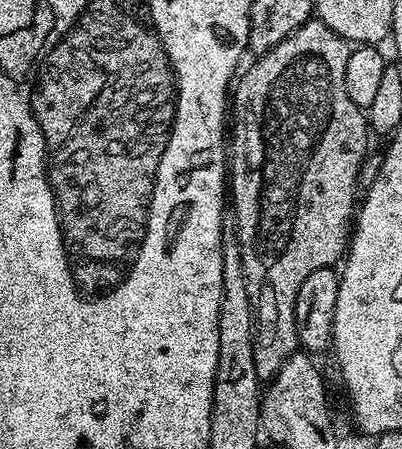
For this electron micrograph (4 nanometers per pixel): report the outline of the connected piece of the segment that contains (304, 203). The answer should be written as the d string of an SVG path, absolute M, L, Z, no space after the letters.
M311 17L300 29L292 32L276 48L267 54L255 57L254 63L237 79L232 90L232 221L238 227L238 243L240 256L244 264L246 287L250 297L250 307L254 309L254 359L259 379L269 380L280 372L280 368L299 349L296 336L296 292L300 292L300 284L312 276L320 268L331 268L345 255L352 233L352 223L356 218L356 203L360 198L360 179L362 163L368 157L366 145L372 139L372 131L366 121L363 107L358 106L348 96L348 88L344 80L344 72L348 72L348 56L351 43L341 38L328 24Z

